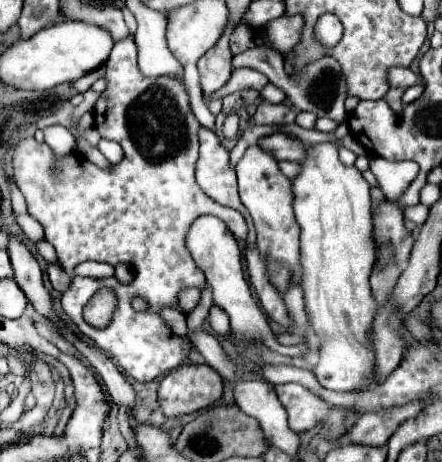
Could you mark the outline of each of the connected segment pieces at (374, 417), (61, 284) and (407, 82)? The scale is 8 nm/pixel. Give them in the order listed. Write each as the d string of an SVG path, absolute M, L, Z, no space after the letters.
M410 402L402 408L392 408L388 412L362 414L356 424L346 432L346 440L362 446L384 446L400 422L416 416L424 404Z
M48 264L48 278L50 278L50 284L54 286L54 290L58 290L60 294L64 294L72 284L72 276L68 272L64 272L58 264Z
M394 68L394 70L390 70L390 86L412 88L412 86L420 86L420 84L424 84L420 74L414 74L408 68Z

